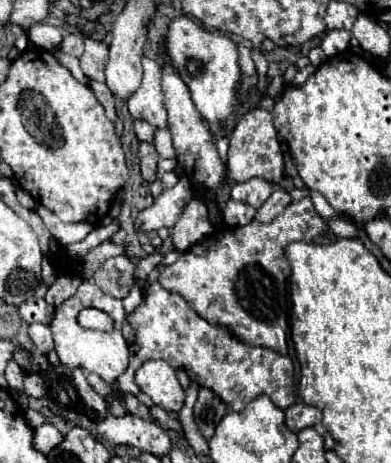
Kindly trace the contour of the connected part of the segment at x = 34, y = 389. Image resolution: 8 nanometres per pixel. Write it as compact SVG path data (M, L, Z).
M37 373L25 374L25 394L33 398L41 398L47 393L47 387L43 378Z

